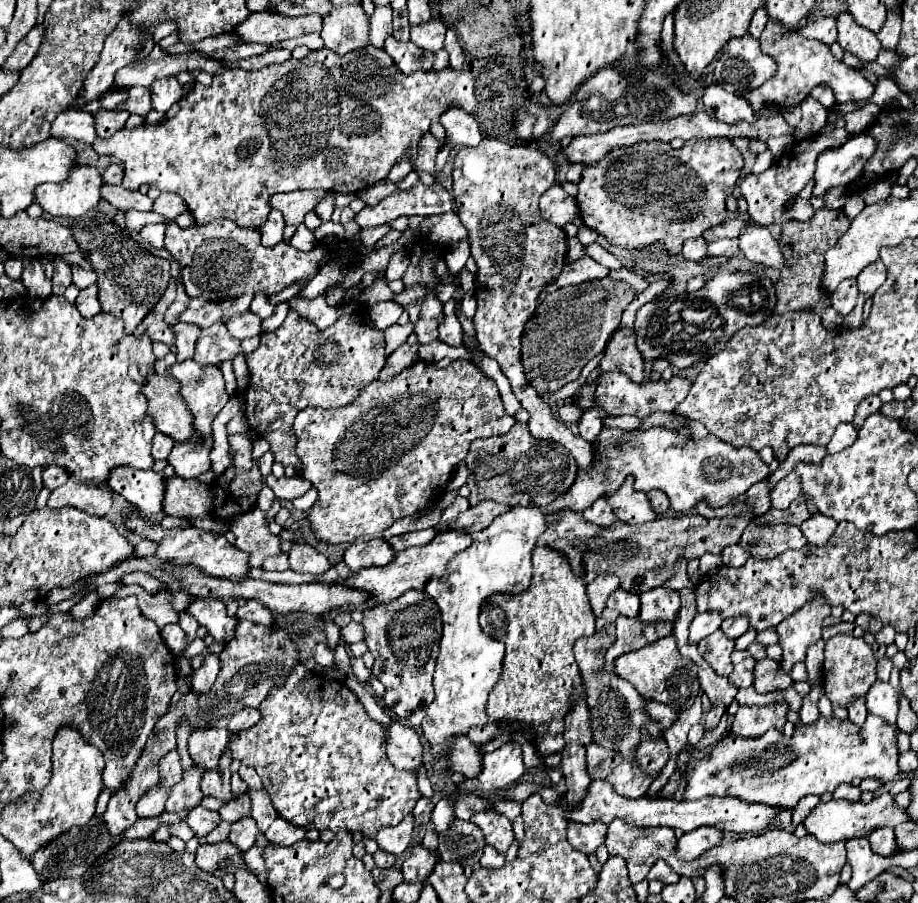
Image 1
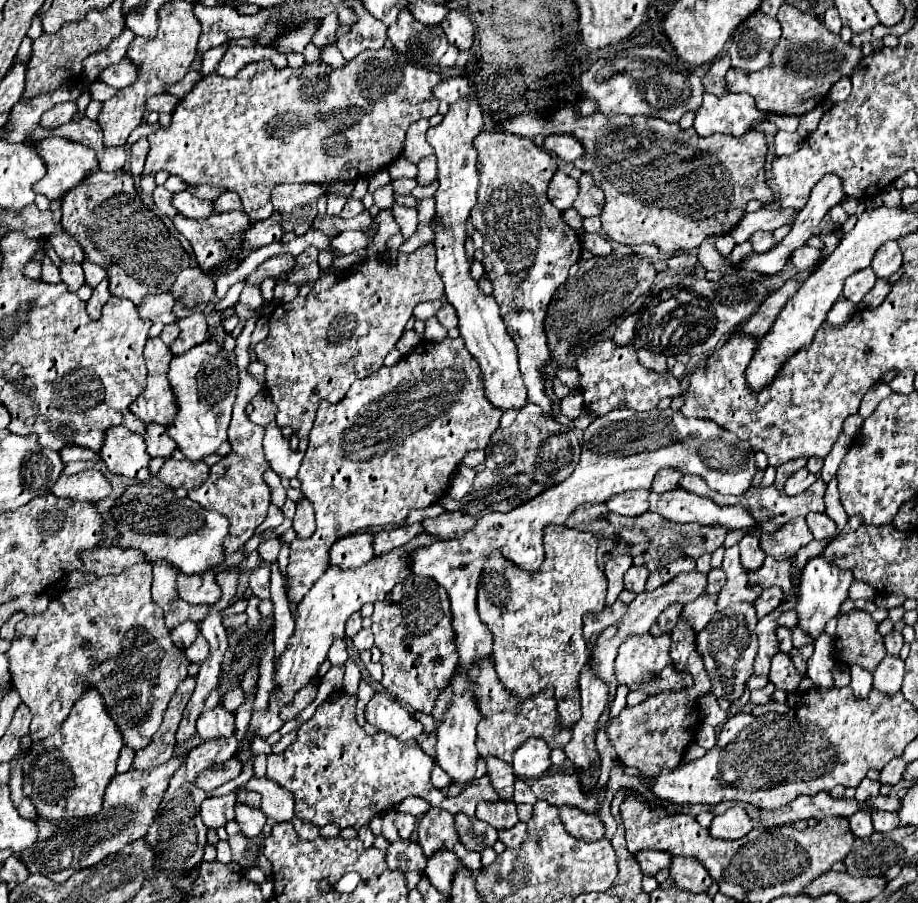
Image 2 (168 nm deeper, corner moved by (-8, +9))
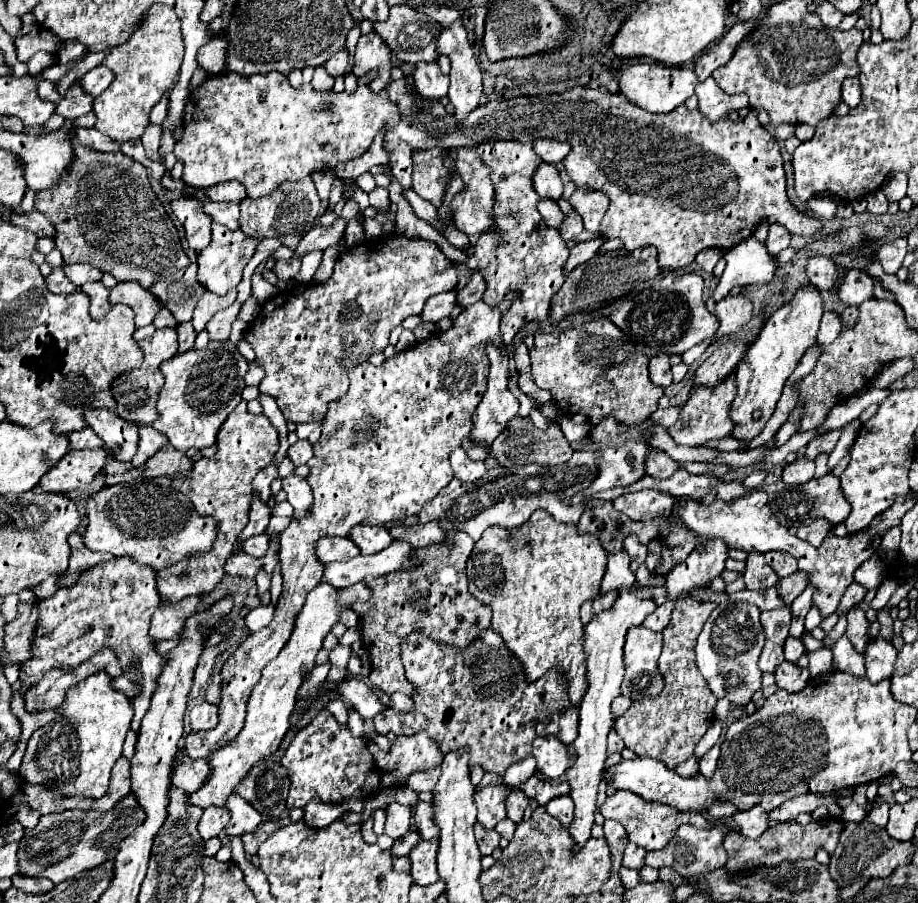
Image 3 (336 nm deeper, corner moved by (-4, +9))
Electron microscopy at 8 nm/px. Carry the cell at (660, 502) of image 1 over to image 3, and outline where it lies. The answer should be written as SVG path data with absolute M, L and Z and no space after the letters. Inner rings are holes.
M655 449L655 451L649 453L645 469L647 469L649 477L667 479L667 477L671 477L679 469L679 463L673 461L671 457L667 457L667 453L663 453L661 449Z

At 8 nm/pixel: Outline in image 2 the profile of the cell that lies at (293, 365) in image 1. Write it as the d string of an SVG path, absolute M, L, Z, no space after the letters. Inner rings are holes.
M429 243L429 245L421 245L421 247L417 247L417 249L411 251L411 253L401 253L401 255L397 255L395 263L389 263L385 257L379 257L379 259L363 259L361 263L353 265L353 267L349 269L349 273L347 273L345 277L341 277L341 279L339 279L335 273L329 273L329 281L339 281L339 283L335 283L335 285L333 285L331 289L327 289L327 291L311 293L309 297L295 297L295 299L289 301L289 303L281 303L281 305L273 307L273 311L271 311L271 315L269 315L269 335L267 335L263 341L259 341L259 343L255 345L257 359L267 365L265 389L271 393L271 397L273 397L273 401L275 401L275 405L277 405L277 425L279 425L279 427L293 427L293 431L295 431L295 435L297 435L299 439L305 439L305 437L309 435L309 431L311 431L311 427L313 427L313 421L315 421L315 415L317 415L319 401L323 401L323 399L333 401L333 399L335 399L335 403L339 403L339 401L345 397L345 393L349 391L349 387L351 387L351 383L353 383L355 379L367 377L369 373L377 371L377 369L383 365L385 355L395 347L395 343L397 343L399 337L403 335L405 325L407 325L407 321L409 321L409 317L411 317L411 313L413 313L413 307L415 307L417 303L421 303L421 301L437 301L437 299L443 297L443 281L441 281L441 277L439 277L437 271L435 271L435 249L433 249L431 243Z

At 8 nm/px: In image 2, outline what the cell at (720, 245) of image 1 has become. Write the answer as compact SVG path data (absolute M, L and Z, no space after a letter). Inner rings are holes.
M757 231L753 235L753 249L755 251L769 251L775 245L775 237L771 231Z

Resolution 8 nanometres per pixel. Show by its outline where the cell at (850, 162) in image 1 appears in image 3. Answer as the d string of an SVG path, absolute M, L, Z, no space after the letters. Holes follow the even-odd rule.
M753 235L727 249L727 267L721 275L717 289L713 291L713 301L721 301L729 295L735 285L765 285L771 283L779 267L775 255L771 255L761 241Z

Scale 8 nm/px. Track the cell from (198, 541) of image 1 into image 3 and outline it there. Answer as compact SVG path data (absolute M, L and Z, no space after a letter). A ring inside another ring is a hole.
M137 477L131 483L119 483L113 487L107 487L87 501L87 529L83 535L83 543L91 551L105 551L115 557L131 557L137 563L151 565L157 569L167 569L169 565L175 565L177 561L183 561L191 555L207 553L215 541L217 535L217 521L213 517L203 517L193 509L193 503L179 491L171 487L161 487L153 479Z

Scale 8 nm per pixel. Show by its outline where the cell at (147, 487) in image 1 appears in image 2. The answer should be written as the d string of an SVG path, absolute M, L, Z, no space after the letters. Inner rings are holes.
M125 427L107 429L99 455L111 473L137 477L139 481L151 479L151 473L147 469L151 457L147 455L145 441L139 433L133 433Z

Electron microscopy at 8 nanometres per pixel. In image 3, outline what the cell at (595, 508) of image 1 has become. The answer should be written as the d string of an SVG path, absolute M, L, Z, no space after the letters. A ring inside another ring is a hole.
M637 491L621 495L613 501L615 509L635 521L649 521L655 517L671 515L673 497L659 491Z

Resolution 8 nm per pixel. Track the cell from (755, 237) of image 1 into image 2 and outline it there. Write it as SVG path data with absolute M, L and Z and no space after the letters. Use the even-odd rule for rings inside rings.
M809 245L797 249L797 253L793 253L793 257L791 257L791 263L793 263L799 271L813 269L813 267L817 267L819 261L821 261L821 251L819 251L819 249L813 249L813 247L809 247Z

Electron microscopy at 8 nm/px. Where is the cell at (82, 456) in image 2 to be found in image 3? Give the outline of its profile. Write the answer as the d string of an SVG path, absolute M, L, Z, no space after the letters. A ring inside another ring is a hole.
M83 429L83 431L75 431L69 433L69 447L71 449L99 449L103 447L103 441L93 433L93 429Z

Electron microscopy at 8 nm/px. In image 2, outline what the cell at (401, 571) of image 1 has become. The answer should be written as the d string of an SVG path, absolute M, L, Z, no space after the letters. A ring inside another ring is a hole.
M419 533L417 537L413 537L413 541L409 541L407 545L399 547L397 551L391 551L387 555L375 557L371 559L367 565L363 565L361 569L337 569L337 567L329 567L319 579L317 583L311 587L311 591L303 597L303 601L297 607L297 619L295 619L295 633L287 643L287 649L283 651L283 655L279 657L279 663L275 667L275 689L279 687L279 691L271 691L267 707L259 709L251 715L251 721L247 725L247 733L245 733L245 745L249 745L255 737L267 739L271 733L279 731L283 727L283 719L279 717L281 707L289 705L295 697L295 693L305 687L315 675L319 665L327 659L327 651L331 647L331 643L335 639L343 639L345 637L345 621L357 613L365 603L375 603L375 601L383 601L385 595L401 581L405 581L409 573L409 567L405 565L405 553L409 553L409 549L417 549L417 545L431 545L433 541L439 541L439 537L429 537L425 533Z

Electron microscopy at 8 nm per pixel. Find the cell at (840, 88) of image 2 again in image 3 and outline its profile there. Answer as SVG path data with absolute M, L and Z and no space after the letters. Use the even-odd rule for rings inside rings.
M847 77L847 79L843 81L841 97L843 97L843 101L845 101L851 109L857 107L857 103L861 101L861 87L859 87L859 79L857 79L857 77Z

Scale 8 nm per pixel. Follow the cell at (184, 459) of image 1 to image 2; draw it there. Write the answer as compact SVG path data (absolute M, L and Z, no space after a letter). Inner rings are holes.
M205 341L183 355L175 355L169 365L167 379L177 405L177 415L167 425L169 437L191 461L201 461L205 455L213 455L217 447L227 441L231 407L239 387L239 367L235 363L235 353L225 351L215 341Z

